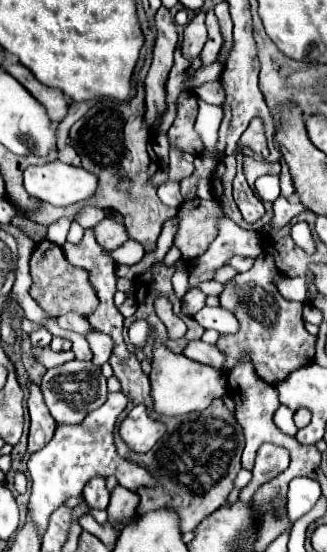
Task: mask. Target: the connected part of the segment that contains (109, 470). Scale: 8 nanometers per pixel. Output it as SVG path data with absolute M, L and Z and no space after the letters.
M109 393L109 399L95 411L91 411L83 423L77 425L61 425L57 423L53 439L39 451L35 451L29 461L29 475L31 475L31 501L29 501L29 513L35 525L39 527L39 535L45 533L49 515L63 505L69 497L79 497L83 487L93 477L117 477L119 485L127 487L129 491L137 491L139 487L155 487L155 479L151 479L151 473L123 457L117 455L115 443L113 443L113 425L119 417L119 413L127 407L129 399L125 393Z

